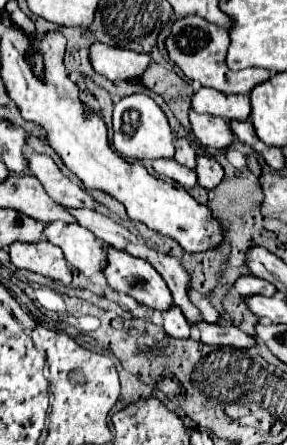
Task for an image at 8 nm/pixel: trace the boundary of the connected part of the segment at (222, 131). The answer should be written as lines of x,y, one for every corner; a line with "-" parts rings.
191,111
189,121
193,127
193,135
205,145
213,149
227,149
233,145
235,135
231,133
231,127
225,119
213,117
213,115
201,115

